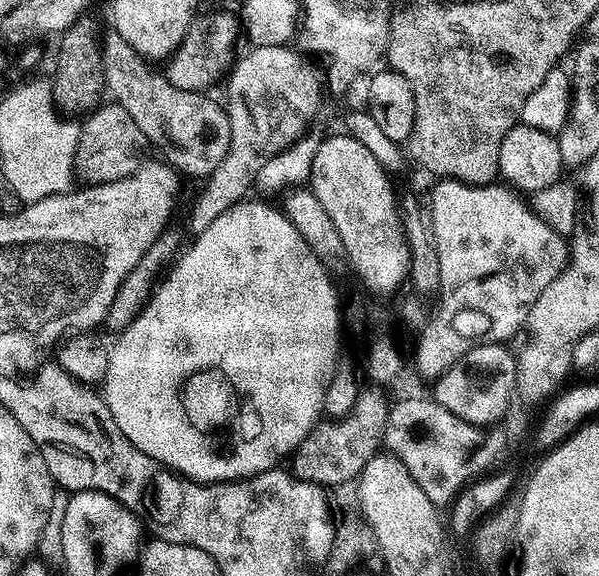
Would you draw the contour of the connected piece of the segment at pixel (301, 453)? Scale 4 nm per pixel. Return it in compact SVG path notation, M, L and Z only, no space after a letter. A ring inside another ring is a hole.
M371 386L371 389L360 391L356 404L345 415L338 418L327 418L322 422L316 423L311 429L311 433L299 443L293 455L289 460L290 471L298 477L299 480L309 480L320 486L328 486L327 484L347 484L358 481L359 475L373 457L380 455L381 449L384 447L383 435L385 434L385 426L387 419L391 413L391 404L387 396L378 387Z

